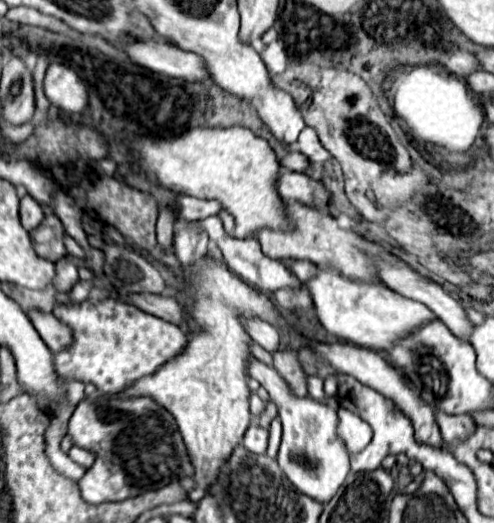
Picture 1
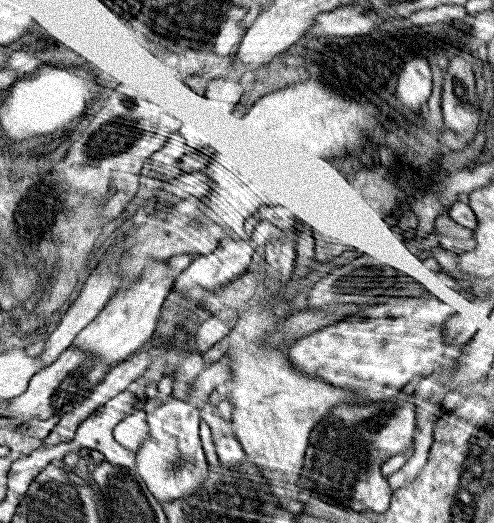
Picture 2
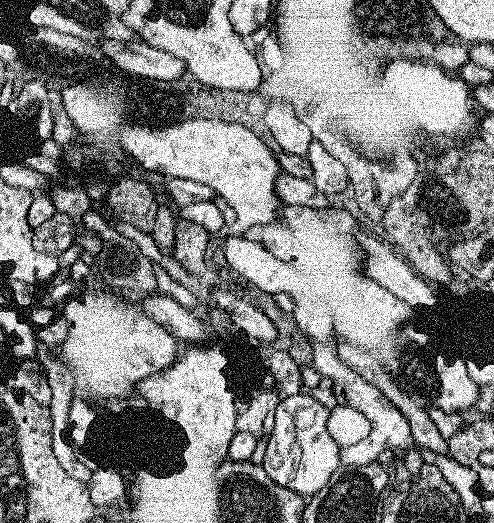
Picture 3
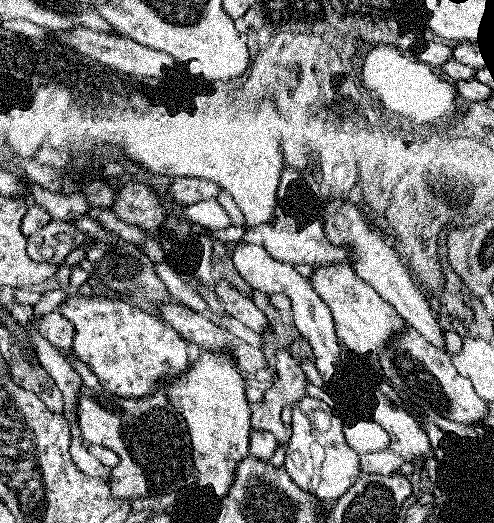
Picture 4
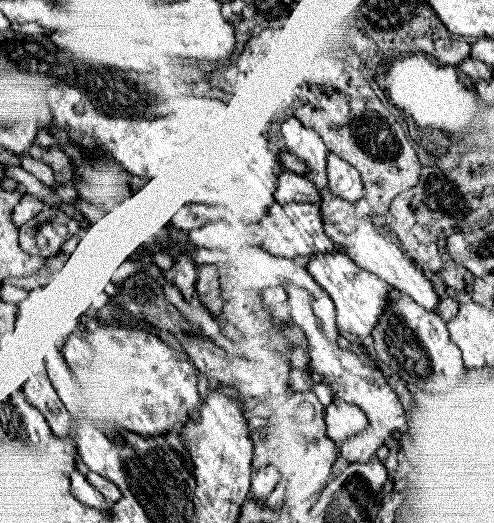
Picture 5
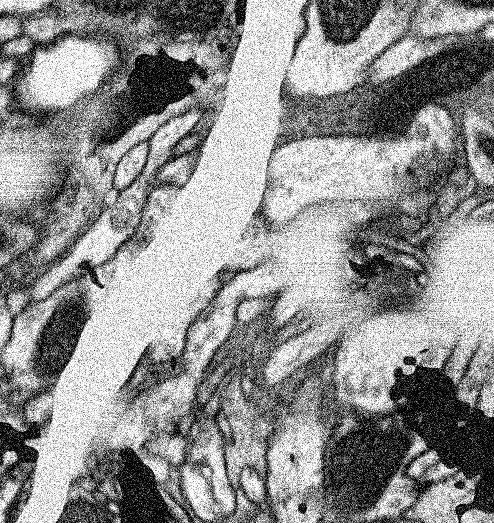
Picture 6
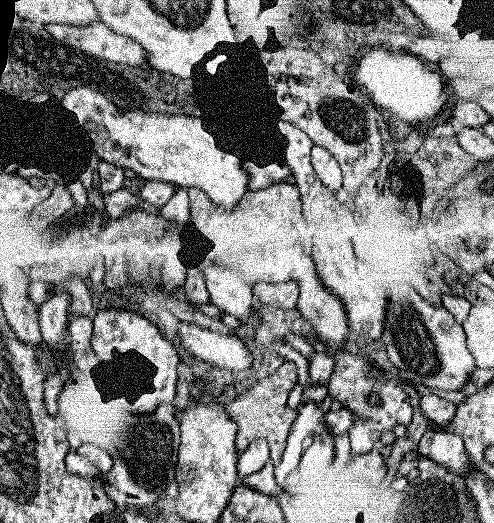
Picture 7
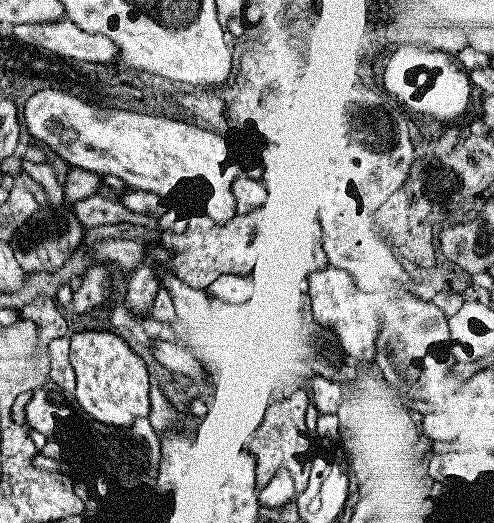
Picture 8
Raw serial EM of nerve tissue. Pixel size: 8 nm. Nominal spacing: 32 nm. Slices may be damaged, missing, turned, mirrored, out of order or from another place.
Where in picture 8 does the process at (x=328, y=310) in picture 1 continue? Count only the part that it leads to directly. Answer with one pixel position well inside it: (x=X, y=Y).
(x=354, y=317)

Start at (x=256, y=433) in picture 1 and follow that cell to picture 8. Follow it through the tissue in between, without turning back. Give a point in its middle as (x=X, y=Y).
(x=277, y=493)

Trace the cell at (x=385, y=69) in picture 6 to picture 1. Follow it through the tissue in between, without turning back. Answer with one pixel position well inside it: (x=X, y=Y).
(x=174, y=62)

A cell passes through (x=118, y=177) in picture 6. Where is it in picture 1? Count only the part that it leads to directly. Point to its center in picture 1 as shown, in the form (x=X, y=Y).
(x=307, y=139)

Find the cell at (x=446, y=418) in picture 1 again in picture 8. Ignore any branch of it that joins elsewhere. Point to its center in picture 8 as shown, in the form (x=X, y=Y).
(x=439, y=427)

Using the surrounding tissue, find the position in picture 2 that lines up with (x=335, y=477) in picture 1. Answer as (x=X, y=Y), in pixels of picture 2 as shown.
(x=148, y=473)

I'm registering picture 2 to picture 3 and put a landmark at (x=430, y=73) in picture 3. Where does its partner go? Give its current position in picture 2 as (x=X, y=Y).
(x=49, y=76)

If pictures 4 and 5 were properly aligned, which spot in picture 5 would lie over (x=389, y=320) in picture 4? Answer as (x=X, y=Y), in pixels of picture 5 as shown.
(x=389, y=298)

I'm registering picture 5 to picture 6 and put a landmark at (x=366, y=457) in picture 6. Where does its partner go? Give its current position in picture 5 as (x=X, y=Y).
(x=157, y=475)

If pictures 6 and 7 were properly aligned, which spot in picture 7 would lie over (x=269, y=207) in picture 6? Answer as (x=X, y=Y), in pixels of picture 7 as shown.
(x=243, y=185)

